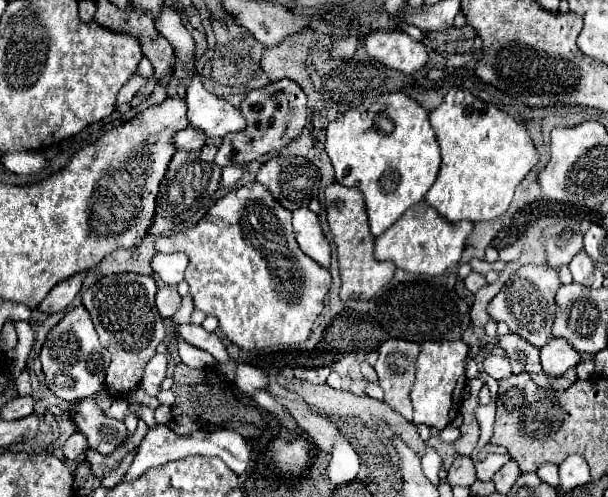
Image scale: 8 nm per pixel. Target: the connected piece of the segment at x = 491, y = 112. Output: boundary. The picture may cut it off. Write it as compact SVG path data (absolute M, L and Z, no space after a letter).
M450 89L430 113L442 151L442 165L438 179L426 193L426 201L452 223L462 219L474 223L490 221L508 209L514 189L540 161L540 155L522 121L474 97L470 91L464 91L462 103L454 103L456 91Z

